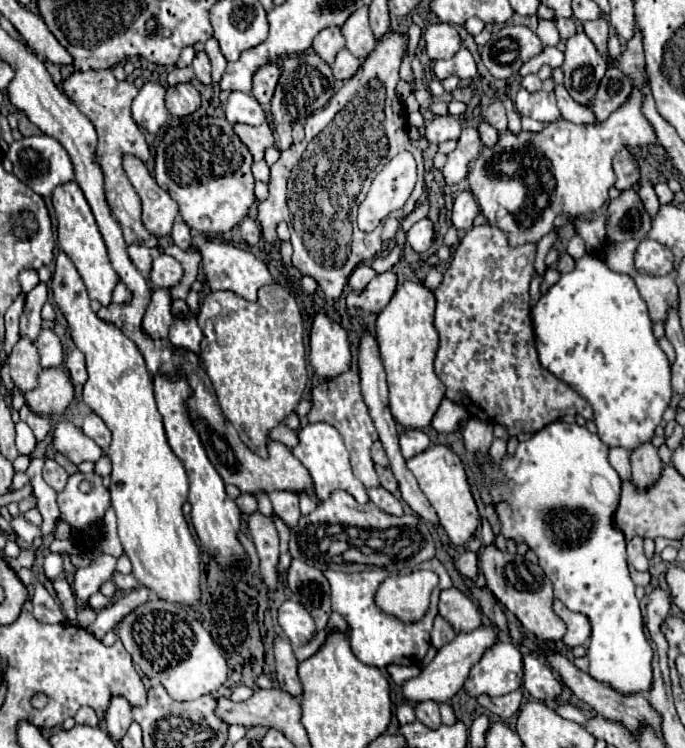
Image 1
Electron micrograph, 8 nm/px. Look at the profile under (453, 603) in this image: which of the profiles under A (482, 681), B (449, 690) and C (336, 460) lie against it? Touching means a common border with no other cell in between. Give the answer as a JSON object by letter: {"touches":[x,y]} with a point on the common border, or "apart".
{"A":"apart","B":{"touches":[469,630]},"C":"apart"}

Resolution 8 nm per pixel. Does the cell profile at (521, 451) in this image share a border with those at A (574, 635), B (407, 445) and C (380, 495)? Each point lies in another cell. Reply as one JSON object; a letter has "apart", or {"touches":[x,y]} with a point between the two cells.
{"A":{"touches":[580,613]},"B":"apart","C":"apart"}

